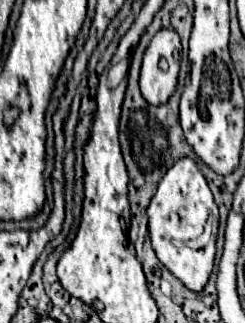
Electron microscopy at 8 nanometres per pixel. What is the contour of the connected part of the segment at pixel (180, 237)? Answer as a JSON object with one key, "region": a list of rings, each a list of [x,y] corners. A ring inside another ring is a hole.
{"region":[[[180,158],[174,166],[164,174],[158,184],[158,190],[148,206],[148,232],[152,240],[152,248],[158,260],[192,292],[200,292],[214,266],[216,254],[216,232],[218,232],[218,206],[208,188],[206,178],[202,176],[198,164],[190,158]],[[206,226],[210,226],[210,238],[204,246],[196,246],[196,240],[204,234]]]}

